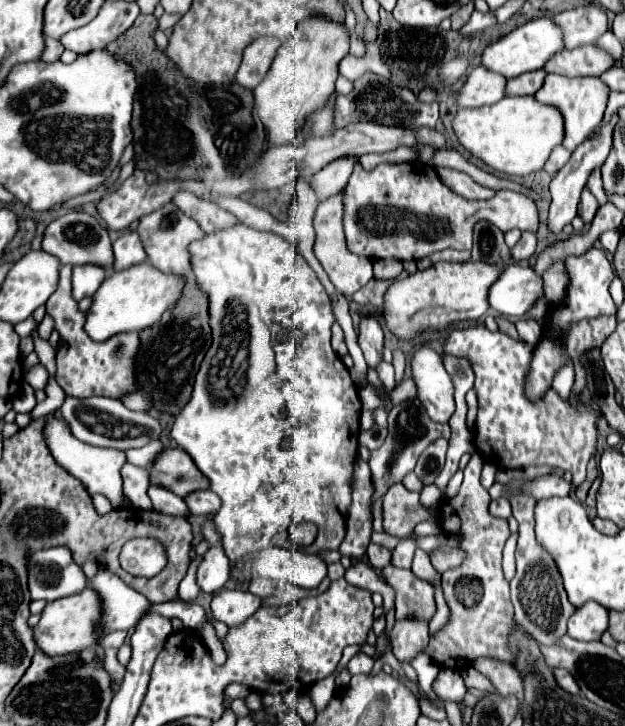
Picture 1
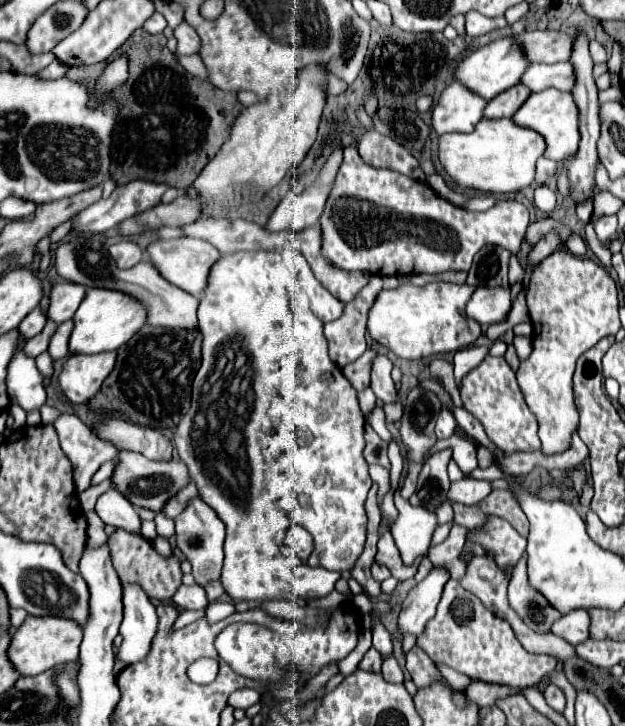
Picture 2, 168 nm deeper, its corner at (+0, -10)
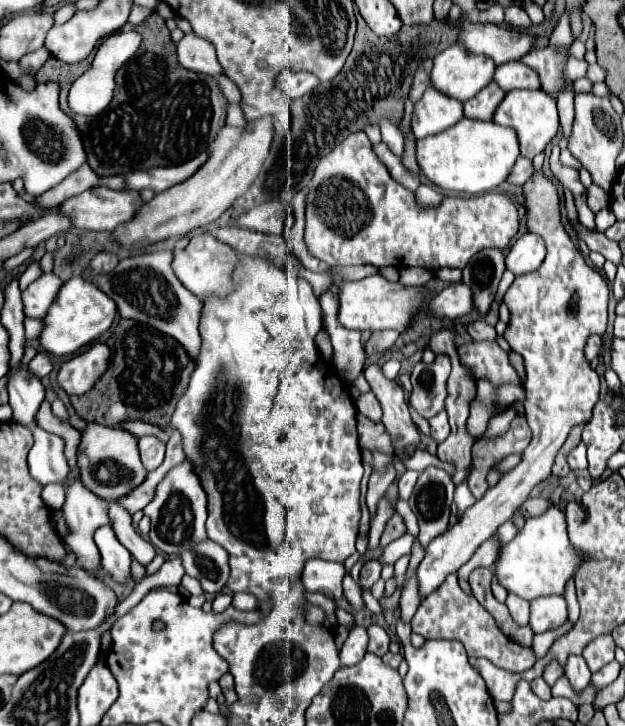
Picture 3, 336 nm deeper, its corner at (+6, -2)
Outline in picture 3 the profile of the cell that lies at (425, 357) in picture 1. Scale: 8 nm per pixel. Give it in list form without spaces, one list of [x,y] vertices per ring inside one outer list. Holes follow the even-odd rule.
[[[440,412],[434,418],[430,418],[430,436],[436,444],[444,442],[448,438],[448,434],[450,434],[450,426],[448,426],[446,412]]]

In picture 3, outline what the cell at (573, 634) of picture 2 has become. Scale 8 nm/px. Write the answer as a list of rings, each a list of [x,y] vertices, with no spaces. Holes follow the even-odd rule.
[[[544,596],[530,600],[530,628],[546,632],[562,626],[568,620],[566,600],[562,596]]]

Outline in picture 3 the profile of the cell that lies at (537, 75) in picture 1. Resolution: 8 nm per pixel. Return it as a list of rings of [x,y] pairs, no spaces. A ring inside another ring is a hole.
[[[494,82],[490,86],[484,86],[484,90],[480,90],[480,94],[476,94],[468,102],[464,102],[464,116],[472,118],[472,120],[490,120],[496,112],[496,106],[504,98],[504,94],[506,92],[498,86],[494,86]]]

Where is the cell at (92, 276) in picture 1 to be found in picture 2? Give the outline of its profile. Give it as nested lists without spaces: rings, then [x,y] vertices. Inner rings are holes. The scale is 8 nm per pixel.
[[[60,282],[50,292],[50,312],[48,318],[62,324],[68,318],[74,318],[78,306],[82,304],[82,298],[86,296],[86,288],[72,284],[72,282]]]

